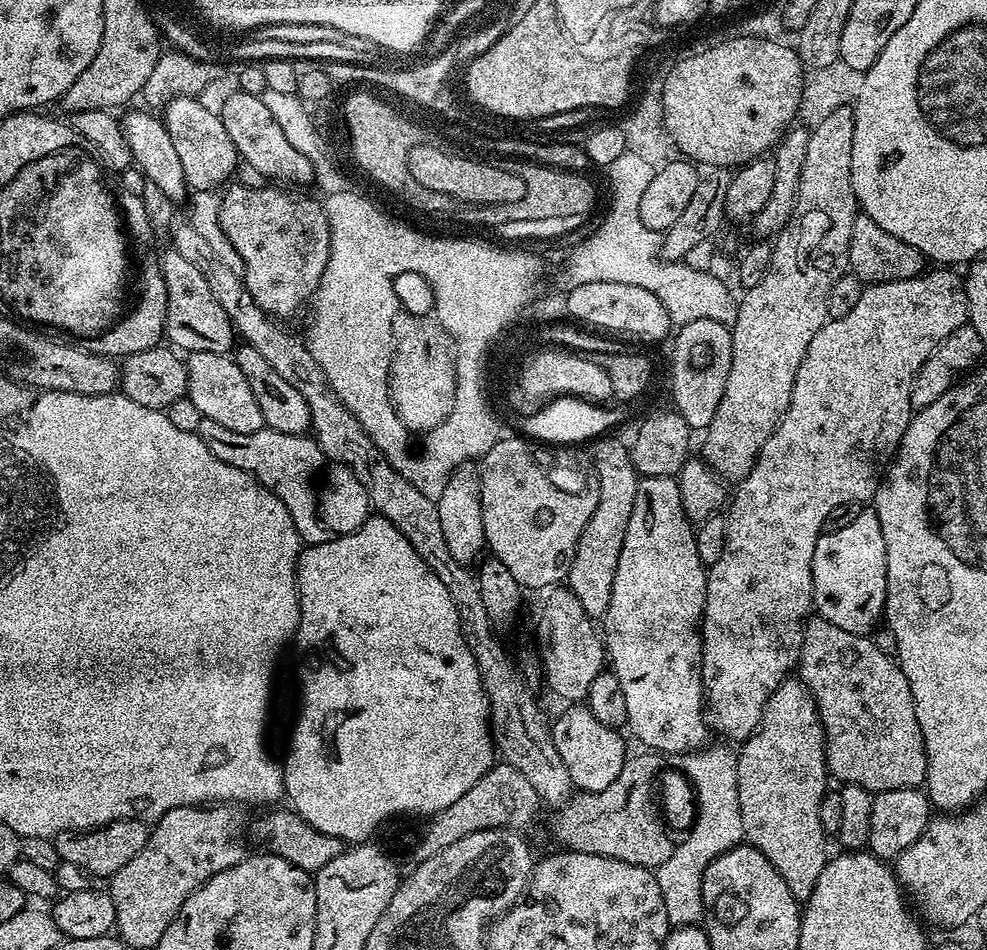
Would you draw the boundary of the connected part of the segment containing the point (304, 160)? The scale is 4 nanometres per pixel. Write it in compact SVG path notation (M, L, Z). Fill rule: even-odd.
M233 90L218 108L223 126L236 147L239 159L254 166L272 182L283 182L288 186L308 186L314 177L310 159L302 154L282 132L282 127L274 120L274 115L266 110L266 102L255 92Z

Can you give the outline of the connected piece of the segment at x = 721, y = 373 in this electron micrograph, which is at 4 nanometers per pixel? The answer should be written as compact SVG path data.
M698 318L698 322L679 325L671 344L672 400L676 403L673 404L675 411L686 418L693 430L707 429L714 418L714 410L718 410L722 390L726 390L726 378L730 378L732 334L729 325L714 322L710 318Z

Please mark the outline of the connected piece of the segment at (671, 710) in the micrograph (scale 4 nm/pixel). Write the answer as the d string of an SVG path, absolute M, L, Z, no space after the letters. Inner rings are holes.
M640 476L636 481L634 494L634 511L630 513L630 526L626 526L626 542L622 542L622 554L618 554L618 570L614 570L614 594L610 594L610 610L603 621L602 639L606 645L606 660L610 670L618 678L626 697L627 727L641 740L643 747L657 753L680 752L687 754L703 745L710 733L706 719L706 701L704 699L704 681L700 678L700 621L704 618L706 606L706 586L708 585L708 568L698 558L694 525L688 519L686 510L682 510L682 498L678 494L675 476Z

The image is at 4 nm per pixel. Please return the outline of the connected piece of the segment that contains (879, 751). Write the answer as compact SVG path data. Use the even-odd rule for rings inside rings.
M816 614L805 623L804 645L800 651L800 662L798 665L798 679L808 688L812 700L816 703L816 712L820 715L820 725L824 727L824 758L828 762L829 773L840 779L841 785L853 784L862 786L870 793L885 792L886 790L902 790L903 788L920 788L928 778L928 759L924 749L922 730L918 726L918 714L914 714L914 698L910 694L910 682L906 682L906 674L902 674L899 663L893 657L882 654L878 650L875 639L864 634L857 634L850 630L842 630L842 626L834 626L823 616Z

